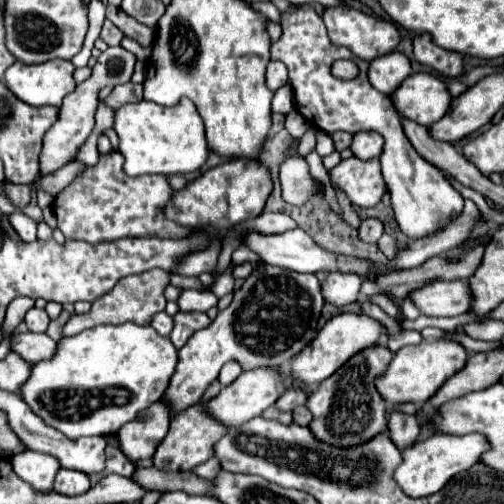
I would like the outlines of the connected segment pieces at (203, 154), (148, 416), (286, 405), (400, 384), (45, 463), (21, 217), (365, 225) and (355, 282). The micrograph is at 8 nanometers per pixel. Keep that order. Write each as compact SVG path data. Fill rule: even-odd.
M147 100L125 104L115 112L113 130L119 134L119 152L125 156L123 170L127 176L195 172L211 154L201 134L201 116L191 100L179 100L179 104L171 108Z
M155 402L147 412L141 412L131 424L125 424L117 432L119 448L129 462L149 460L155 448L165 438L171 422L171 412L165 402Z
M287 390L285 394L281 394L281 398L275 402L275 408L281 412L291 412L295 406L305 404L307 396L303 390Z
M435 340L431 344L421 342L419 346L405 346L393 356L387 372L375 378L375 388L381 392L383 400L391 404L403 404L403 402L423 404L437 392L437 388L449 376L453 376L459 368L463 368L465 360L467 360L465 348L451 340Z
M33 450L13 456L11 466L15 474L21 476L21 480L29 482L35 488L35 492L51 492L56 474L61 468L53 456L39 454Z
M17 212L17 214L11 214L9 220L11 220L11 226L15 228L15 232L19 234L19 238L21 238L23 242L35 240L35 228L37 228L37 224L35 224L31 218L27 218L25 214Z
M367 218L359 226L359 236L363 242L377 242L383 234L383 222L377 218Z
M341 272L327 274L323 282L323 296L327 302L335 306L345 306L359 298L361 284L363 284L363 278L353 276L353 272L347 272L347 276L343 276Z

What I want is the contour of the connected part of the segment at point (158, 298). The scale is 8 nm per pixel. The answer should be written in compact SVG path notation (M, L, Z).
M153 268L147 272L141 272L137 276L129 276L123 278L121 284L117 284L111 292L103 294L101 298L97 298L91 306L91 310L87 314L73 314L69 318L69 322L63 326L61 336L75 336L87 328L93 328L97 324L123 324L123 322L135 322L135 324L149 324L151 316L155 312L165 310L165 296L163 290L169 284L169 274L163 272L161 268Z

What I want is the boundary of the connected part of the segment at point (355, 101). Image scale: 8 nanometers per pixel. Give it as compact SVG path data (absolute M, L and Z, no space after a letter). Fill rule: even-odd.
M299 6L291 14L283 14L281 28L283 28L283 36L271 44L271 58L281 60L287 66L289 82L295 92L297 110L313 126L319 126L329 134L337 130L379 132L385 138L385 146L379 162L381 162L385 184L391 194L395 220L399 222L401 232L407 238L417 238L417 240L439 232L449 220L453 220L463 210L465 200L451 186L451 182L439 168L435 168L415 152L415 148L403 134L399 114L395 112L391 98L371 88L371 82L367 80L367 62L357 60L357 56L351 54L347 48L339 48L331 44L321 16L317 16L311 6ZM339 58L349 58L359 66L359 76L355 80L339 80L331 74L331 64Z

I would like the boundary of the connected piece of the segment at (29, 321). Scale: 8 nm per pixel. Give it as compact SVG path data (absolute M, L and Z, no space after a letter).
M31 308L25 316L25 324L31 332L45 332L47 326L49 326L49 316L45 310L39 310L39 308Z

